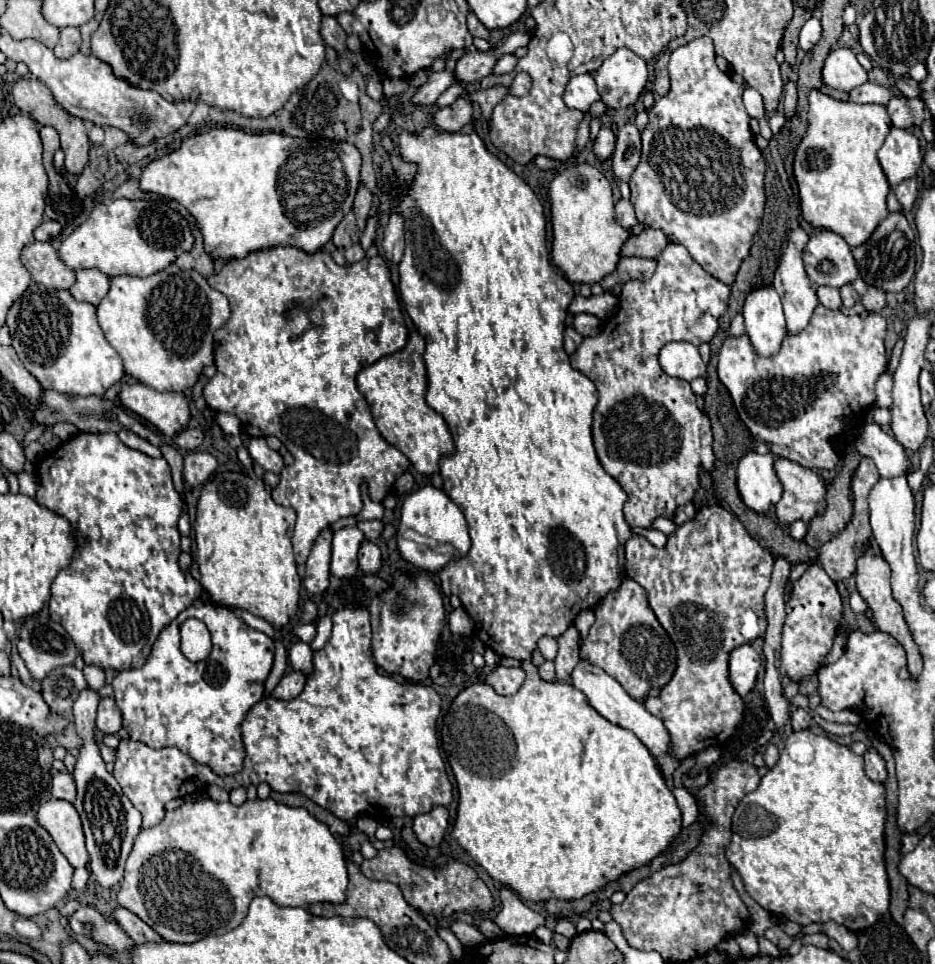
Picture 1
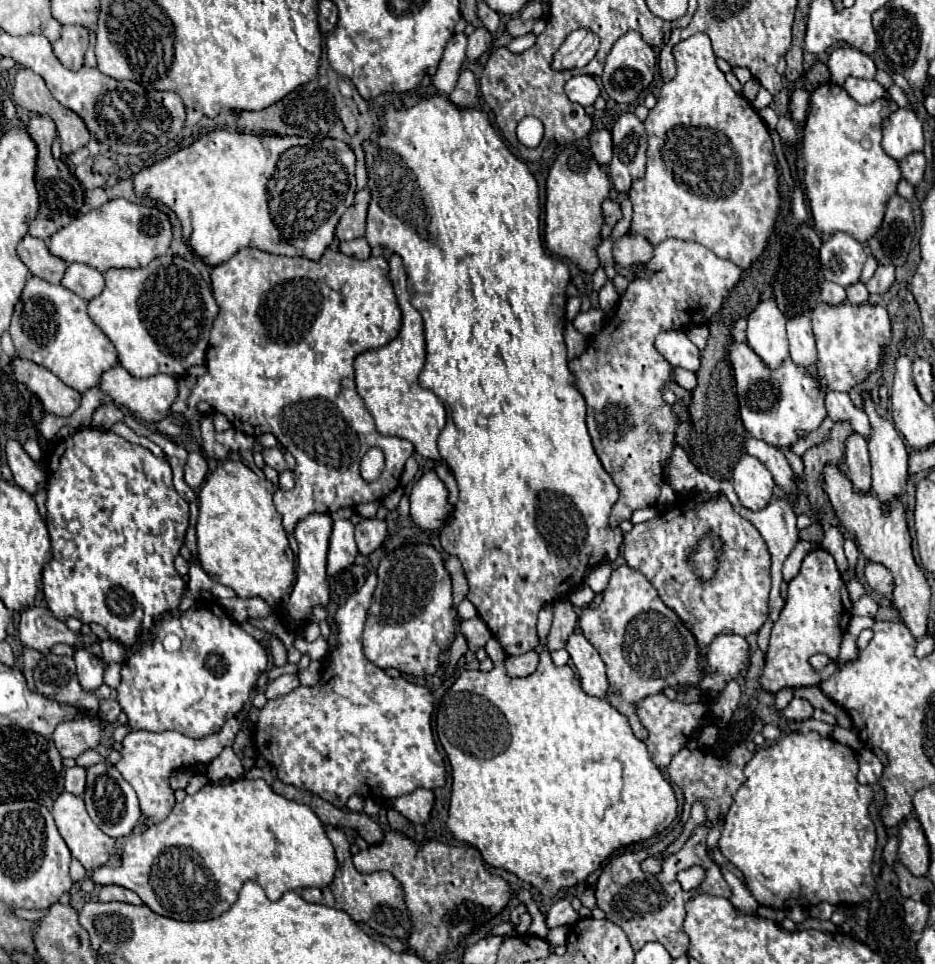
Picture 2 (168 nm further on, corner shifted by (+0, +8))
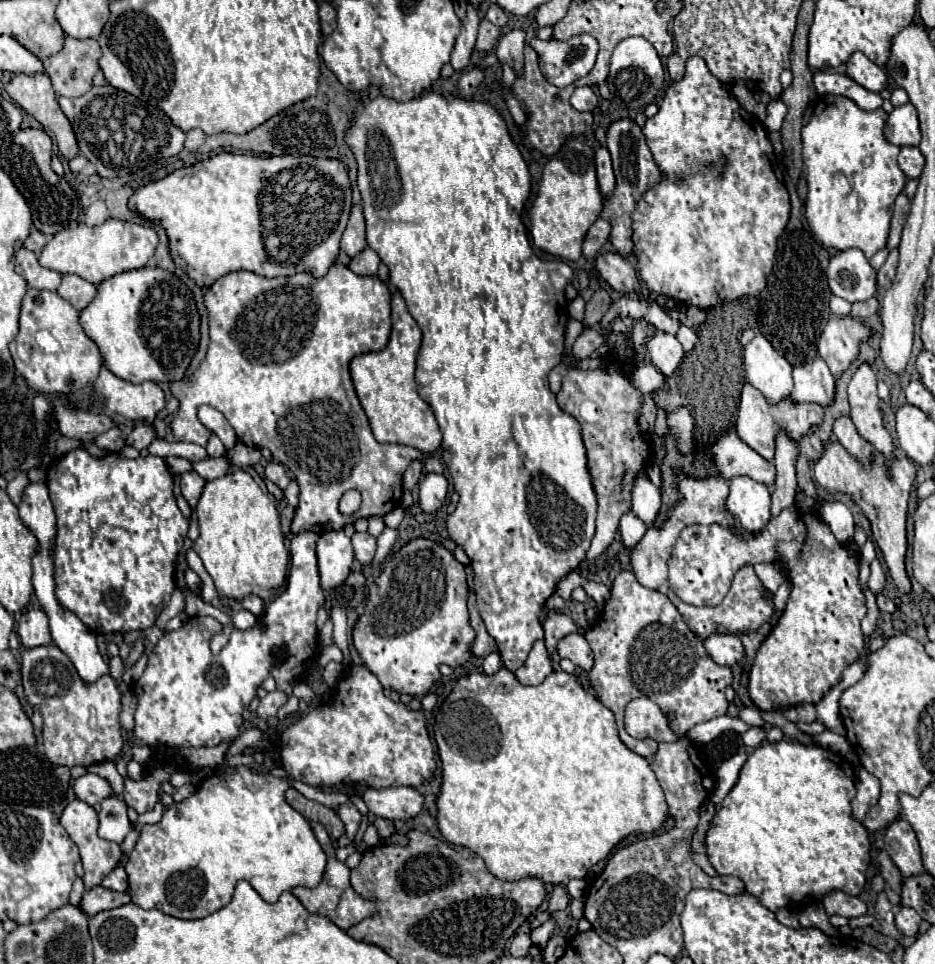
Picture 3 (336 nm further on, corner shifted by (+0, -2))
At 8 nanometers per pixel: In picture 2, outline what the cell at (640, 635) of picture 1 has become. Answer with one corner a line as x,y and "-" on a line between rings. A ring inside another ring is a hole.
628,564
612,570
608,588
602,592
602,598
604,600
598,608
582,610
580,628
582,628
584,636
588,638
588,642
600,652
600,658
606,664
606,676
608,676
608,684
610,684
608,694
612,698
608,702
620,714
624,714
628,718
634,735
639,740
645,740
648,732
640,720
634,716
632,704
642,700
644,694
648,694
648,692
662,692
664,688
686,688
686,690
696,688
704,680
704,676
708,674
708,668
700,666
702,664
698,658
700,650
698,650
694,634
680,622
680,618
674,610
664,606
656,588
640,572
636,572

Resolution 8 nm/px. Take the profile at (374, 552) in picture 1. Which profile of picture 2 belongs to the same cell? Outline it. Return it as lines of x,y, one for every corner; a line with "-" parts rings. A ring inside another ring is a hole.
364,518
354,528
356,528
356,544
362,556
368,556
376,548
380,548
380,544
386,538
386,522
378,518
370,518
370,520

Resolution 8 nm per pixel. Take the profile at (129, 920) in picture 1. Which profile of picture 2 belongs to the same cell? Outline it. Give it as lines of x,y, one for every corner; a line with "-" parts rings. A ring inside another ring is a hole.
116,884
102,886
100,894
98,894
98,900
100,902
128,902
128,904
140,904
142,902
136,892
132,892
128,888
122,888
122,886
116,886

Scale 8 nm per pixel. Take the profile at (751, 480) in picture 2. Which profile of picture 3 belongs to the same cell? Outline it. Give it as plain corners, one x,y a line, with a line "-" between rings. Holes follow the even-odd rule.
736,476
730,480
730,494
726,500
726,508
732,516
738,516
738,522
746,532
758,534
770,522
770,490
766,488
766,484
760,484
748,476

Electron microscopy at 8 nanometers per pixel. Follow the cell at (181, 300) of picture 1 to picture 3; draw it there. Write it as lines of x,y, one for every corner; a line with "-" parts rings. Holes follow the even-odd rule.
150,266
128,270
104,280
98,286
96,298
80,312
80,324
84,332
98,344
104,366
132,384
142,384
146,380
158,384
182,380
200,344
200,314
192,290
174,272

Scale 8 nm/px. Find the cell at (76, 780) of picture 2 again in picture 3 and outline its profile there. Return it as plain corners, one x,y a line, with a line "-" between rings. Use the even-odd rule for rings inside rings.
84,774
84,776
74,780
74,794
82,802
86,802
90,806
96,806
104,796
110,796
114,792
112,792
110,784
106,780
102,780
100,776
96,776
96,774

